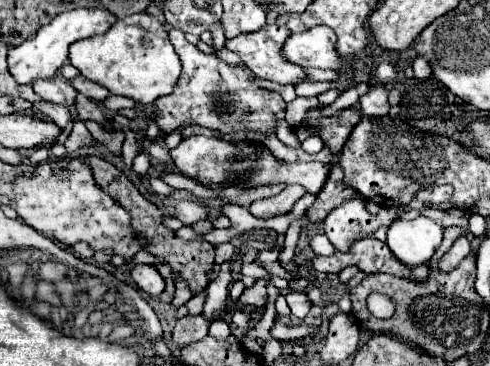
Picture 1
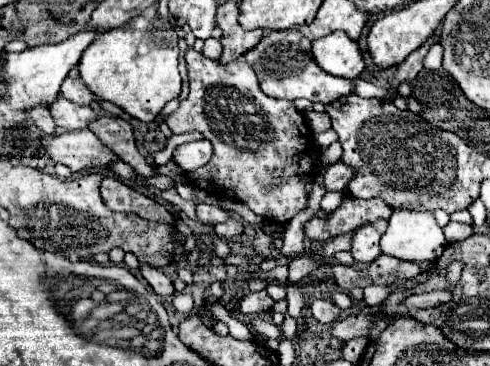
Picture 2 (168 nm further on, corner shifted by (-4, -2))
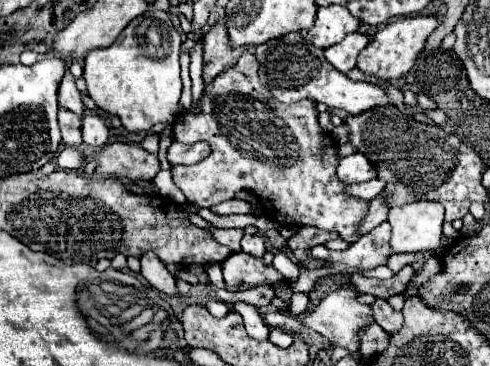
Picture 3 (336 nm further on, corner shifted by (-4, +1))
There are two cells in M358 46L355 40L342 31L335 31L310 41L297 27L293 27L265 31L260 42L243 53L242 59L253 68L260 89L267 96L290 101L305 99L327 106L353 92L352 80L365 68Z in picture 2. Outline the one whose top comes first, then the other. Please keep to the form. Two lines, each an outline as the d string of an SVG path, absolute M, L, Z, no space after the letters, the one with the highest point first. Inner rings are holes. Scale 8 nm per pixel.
M297 27L265 31L260 42L243 53L242 59L253 68L262 92L272 98L290 101L305 99L327 106L353 92L352 81L331 76L320 69L312 57L312 41L303 36Z
M335 31L312 41L312 57L324 72L352 81L365 68L358 46L345 32Z

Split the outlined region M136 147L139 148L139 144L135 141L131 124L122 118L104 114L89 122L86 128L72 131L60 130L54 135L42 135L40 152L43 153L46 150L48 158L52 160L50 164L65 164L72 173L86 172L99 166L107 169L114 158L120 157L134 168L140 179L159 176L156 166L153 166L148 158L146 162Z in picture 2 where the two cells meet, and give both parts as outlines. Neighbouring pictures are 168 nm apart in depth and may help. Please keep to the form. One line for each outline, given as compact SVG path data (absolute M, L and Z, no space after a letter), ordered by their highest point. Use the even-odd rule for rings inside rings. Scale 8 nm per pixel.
M109 114L98 116L88 124L88 129L94 132L98 140L114 152L117 157L134 168L138 178L159 176L156 166L136 150L139 144L135 141L134 131L128 121Z
M88 127L42 135L40 152L45 150L52 160L50 164L65 164L72 173L86 172L99 166L107 169L117 157Z

